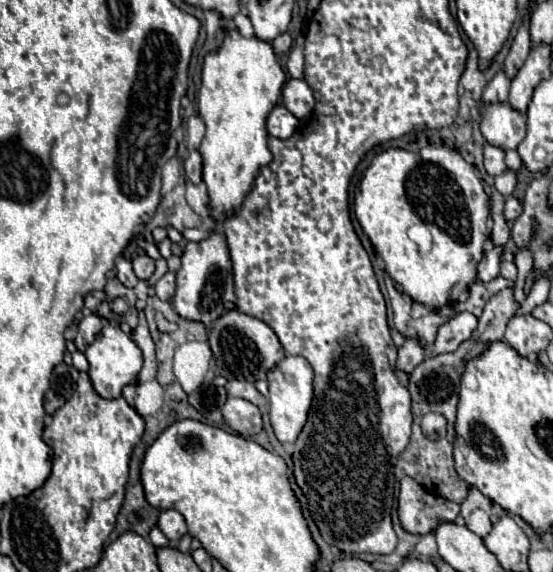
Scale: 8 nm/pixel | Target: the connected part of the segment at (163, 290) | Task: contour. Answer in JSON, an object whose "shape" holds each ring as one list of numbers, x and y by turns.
{"shape":[[167,271,157,283,155,283,155,295,161,299,161,301,171,301,175,293,175,273,173,271]]}

